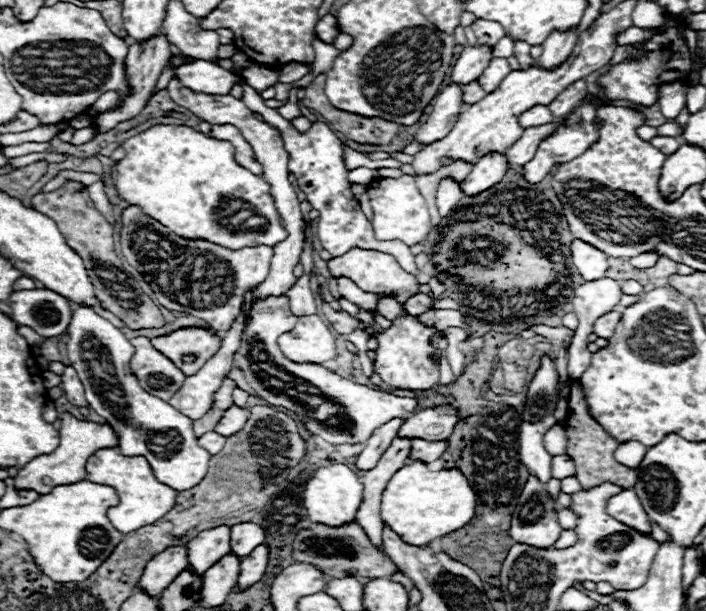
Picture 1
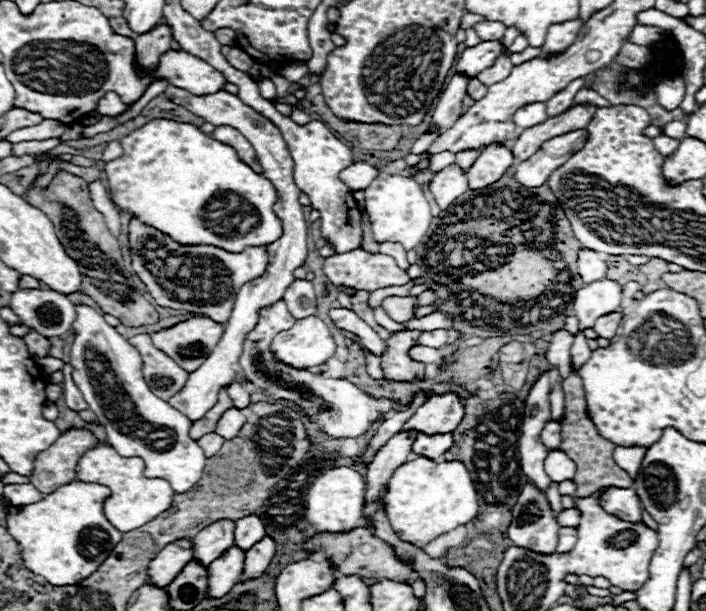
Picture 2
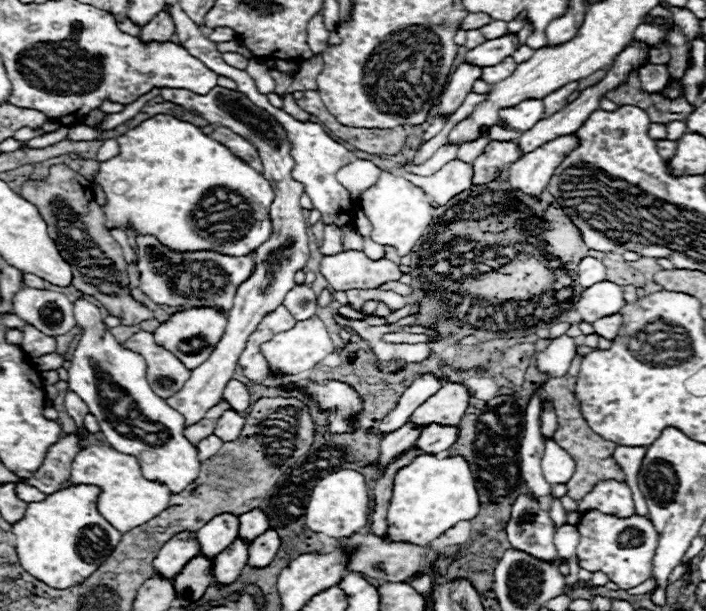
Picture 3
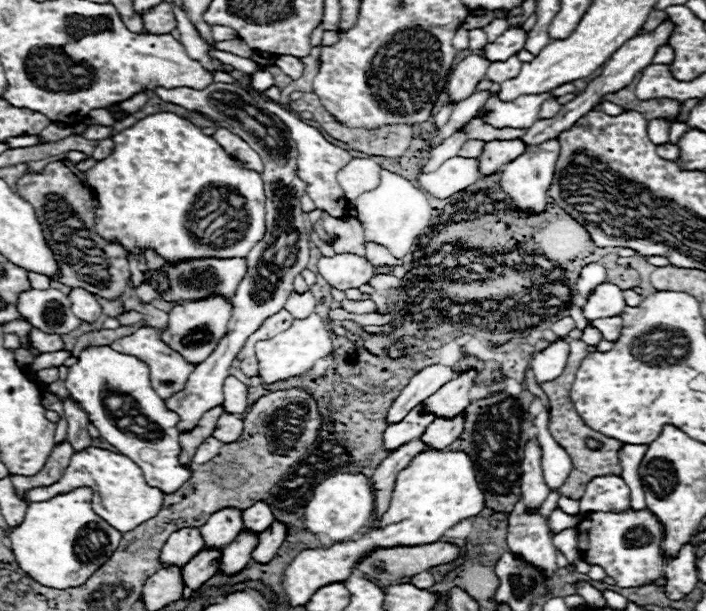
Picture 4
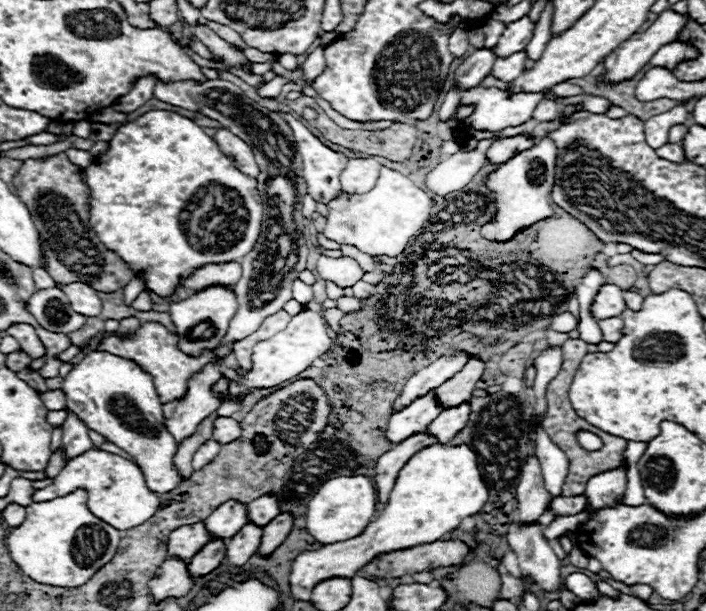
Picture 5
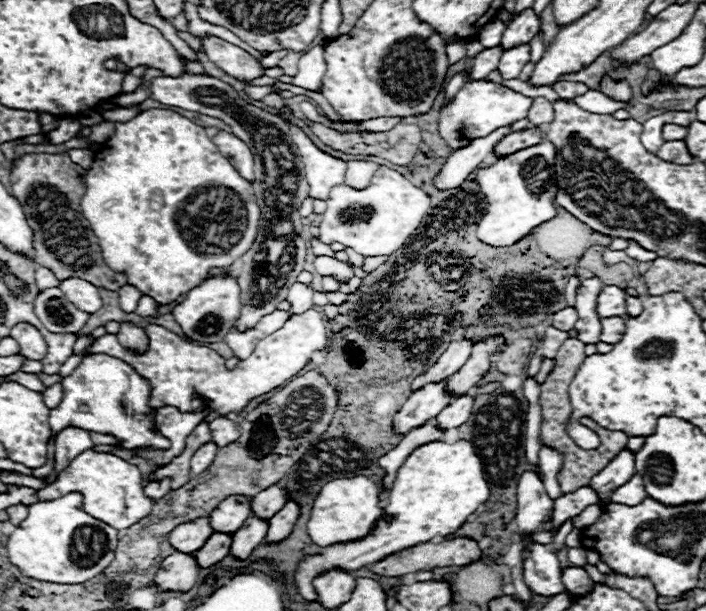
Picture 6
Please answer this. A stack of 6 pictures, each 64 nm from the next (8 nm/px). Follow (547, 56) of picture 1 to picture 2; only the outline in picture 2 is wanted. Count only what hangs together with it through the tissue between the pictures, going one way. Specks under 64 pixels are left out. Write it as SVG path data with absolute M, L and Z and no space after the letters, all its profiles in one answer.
M570 20L570 22L564 22L564 24L552 24L548 28L546 42L542 46L542 54L544 56L562 54L578 38L580 28L582 28L580 20Z

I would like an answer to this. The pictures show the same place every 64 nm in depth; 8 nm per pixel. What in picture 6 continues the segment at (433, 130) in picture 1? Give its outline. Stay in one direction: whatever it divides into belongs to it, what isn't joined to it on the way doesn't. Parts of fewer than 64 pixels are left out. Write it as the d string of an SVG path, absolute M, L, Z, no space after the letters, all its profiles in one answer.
M500 46L492 48L492 50L482 50L476 58L472 58L472 66L466 68L468 80L482 80L482 78L486 78L492 70L496 70L496 64L498 64L502 54L504 54L504 50Z

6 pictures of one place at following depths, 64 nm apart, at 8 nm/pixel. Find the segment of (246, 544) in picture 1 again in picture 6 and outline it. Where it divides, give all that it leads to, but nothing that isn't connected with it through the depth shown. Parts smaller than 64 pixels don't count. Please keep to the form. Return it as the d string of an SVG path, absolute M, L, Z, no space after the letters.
M270 486L254 496L252 514L256 514L258 518L264 518L264 520L270 520L274 514L278 514L282 510L284 504L286 504L286 490L278 488L278 486Z

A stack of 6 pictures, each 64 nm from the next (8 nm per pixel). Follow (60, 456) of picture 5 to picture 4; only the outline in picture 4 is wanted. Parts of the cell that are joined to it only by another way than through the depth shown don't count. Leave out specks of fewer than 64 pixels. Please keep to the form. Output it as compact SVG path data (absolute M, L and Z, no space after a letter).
M60 442L52 448L44 468L34 474L34 476L12 476L12 484L16 488L16 494L24 494L28 492L28 488L44 488L44 486L52 486L52 482L58 482L58 478L64 474L64 470L68 468L68 462L74 454L74 448L70 446L70 442Z

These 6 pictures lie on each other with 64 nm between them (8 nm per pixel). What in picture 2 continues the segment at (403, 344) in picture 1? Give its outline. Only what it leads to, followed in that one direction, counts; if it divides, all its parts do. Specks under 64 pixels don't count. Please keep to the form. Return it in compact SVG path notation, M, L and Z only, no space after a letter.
M400 330L392 332L392 336L386 340L386 352L380 356L380 366L384 370L386 380L396 382L412 382L416 378L426 378L426 364L416 362L408 356L408 350L412 346L418 346L418 338L422 336L420 330Z

